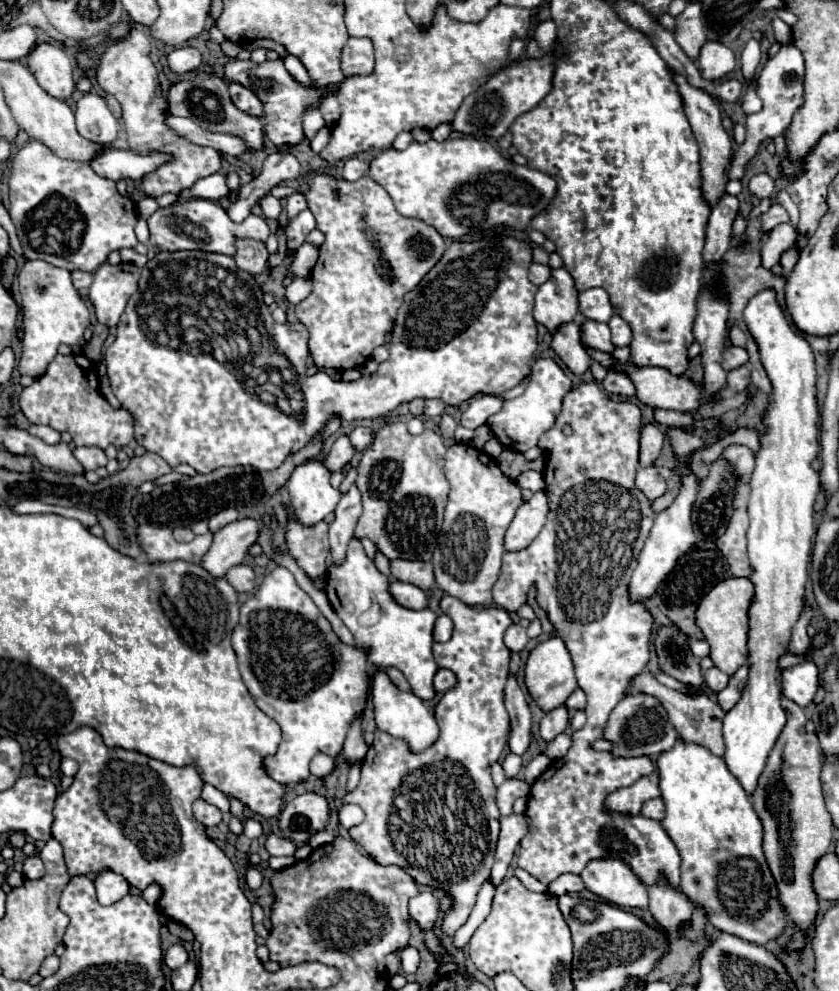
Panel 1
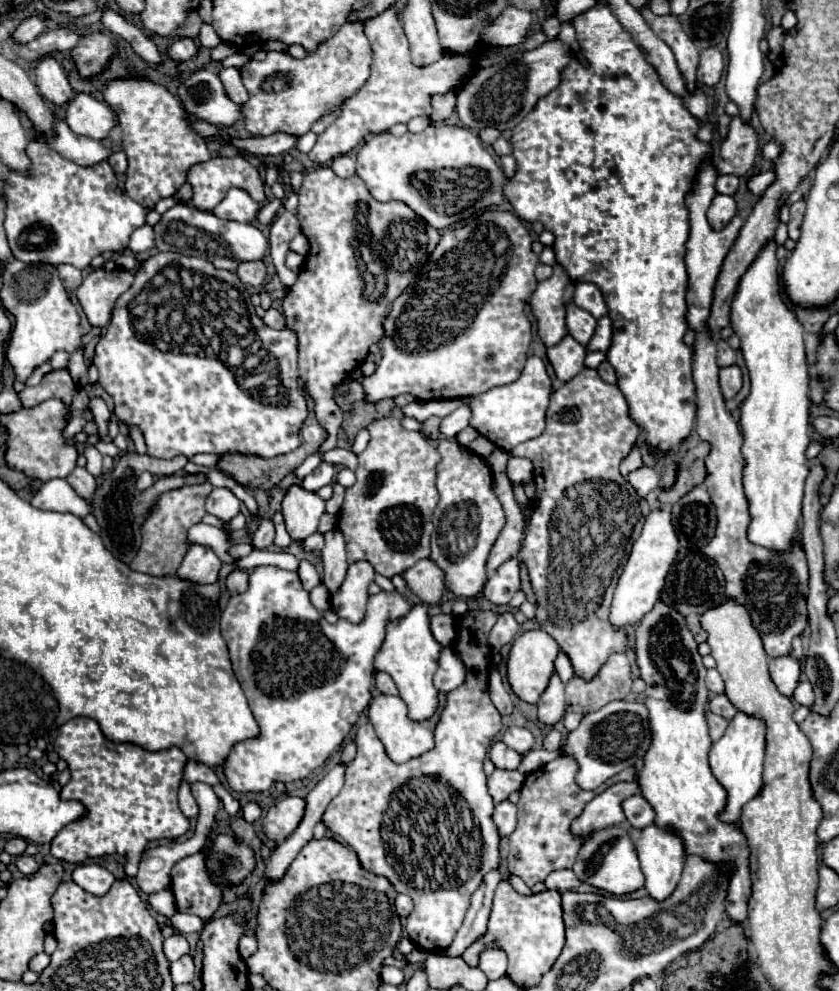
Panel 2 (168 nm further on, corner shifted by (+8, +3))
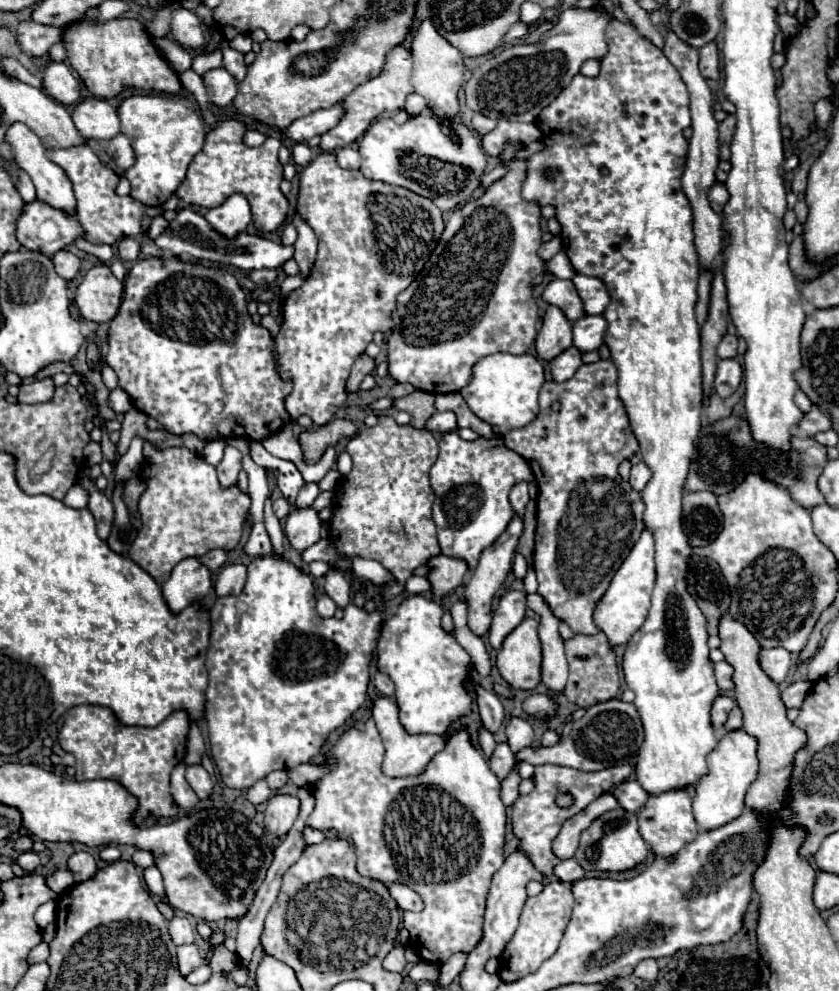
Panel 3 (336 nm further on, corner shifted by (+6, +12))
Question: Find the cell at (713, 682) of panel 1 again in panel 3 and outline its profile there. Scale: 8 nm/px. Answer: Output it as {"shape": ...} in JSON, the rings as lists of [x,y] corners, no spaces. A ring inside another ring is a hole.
{"shape":[[[717,662],[717,664],[715,664],[715,678],[717,678],[717,684],[719,684],[721,690],[733,690],[733,688],[735,688],[731,664],[727,664],[727,662]]]}

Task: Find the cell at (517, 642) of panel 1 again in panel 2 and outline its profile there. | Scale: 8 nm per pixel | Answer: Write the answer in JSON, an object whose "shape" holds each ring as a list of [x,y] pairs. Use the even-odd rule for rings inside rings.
{"shape":[[[503,613],[499,615],[491,635],[489,635],[489,643],[491,643],[491,649],[501,649],[503,645],[511,643],[515,639],[515,635],[519,633],[519,623],[515,621],[513,613]]]}

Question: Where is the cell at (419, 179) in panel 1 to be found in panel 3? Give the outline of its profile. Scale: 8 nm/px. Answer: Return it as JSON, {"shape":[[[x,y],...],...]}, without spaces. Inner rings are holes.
{"shape":[[[431,114],[411,116],[405,124],[395,124],[391,118],[373,122],[359,142],[359,154],[363,158],[359,168],[361,174],[369,180],[383,180],[387,184],[409,188],[415,194],[431,198],[441,210],[453,210],[469,200],[479,188],[487,158],[475,132],[459,122],[453,122],[451,126],[459,134],[461,144],[447,138],[441,132],[439,120]]]}

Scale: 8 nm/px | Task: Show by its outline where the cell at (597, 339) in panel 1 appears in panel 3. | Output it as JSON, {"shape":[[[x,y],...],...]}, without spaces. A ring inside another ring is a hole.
{"shape":[[[553,278],[545,292],[543,292],[543,300],[547,304],[553,304],[557,306],[571,322],[579,320],[583,314],[583,304],[581,304],[581,298],[579,294],[575,292],[575,286],[571,280],[559,280],[559,278]]]}

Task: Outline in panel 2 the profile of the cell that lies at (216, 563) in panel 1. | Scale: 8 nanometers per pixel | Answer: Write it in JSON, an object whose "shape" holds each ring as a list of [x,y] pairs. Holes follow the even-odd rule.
{"shape":[[[191,545],[177,569],[177,575],[181,575],[181,579],[193,579],[195,583],[215,583],[219,569],[221,561],[211,547]]]}

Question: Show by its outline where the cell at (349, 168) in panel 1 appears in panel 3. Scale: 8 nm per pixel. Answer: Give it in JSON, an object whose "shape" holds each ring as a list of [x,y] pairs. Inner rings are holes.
{"shape":[[[353,146],[339,148],[335,156],[337,156],[337,164],[341,168],[359,168],[359,164],[361,164],[361,156]]]}

